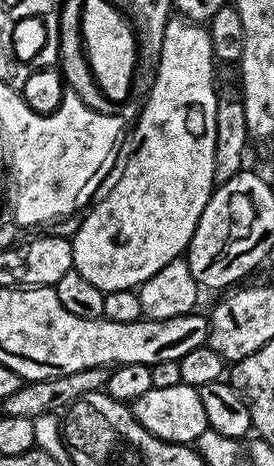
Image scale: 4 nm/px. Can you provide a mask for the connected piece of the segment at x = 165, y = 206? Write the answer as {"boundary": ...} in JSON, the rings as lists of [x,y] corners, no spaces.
{"boundary":[[[172,18],[167,22],[165,42],[158,45],[157,51],[159,69],[151,84],[147,105],[135,124],[135,156],[128,158],[123,173],[121,168],[119,181],[111,189],[106,189],[107,197],[103,201],[100,199],[82,217],[84,220],[71,240],[74,271],[85,274],[85,278],[89,278],[89,282],[104,294],[126,288],[138,289],[139,285],[153,278],[161,266],[169,266],[169,262],[180,259],[186,253],[193,230],[197,230],[197,222],[216,187],[214,147],[219,93],[215,86],[217,61],[211,49],[211,38],[206,27]]]}

